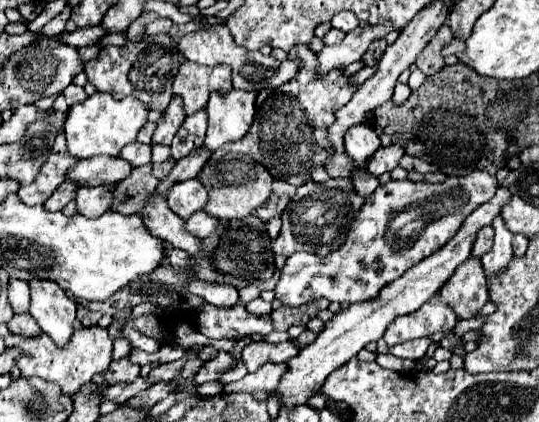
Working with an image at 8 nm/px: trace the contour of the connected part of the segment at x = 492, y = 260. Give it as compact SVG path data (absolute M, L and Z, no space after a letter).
M497 216L491 226L493 226L493 230L495 230L493 246L491 246L491 250L481 258L487 278L493 278L497 272L501 272L501 270L509 264L509 260L511 260L511 256L513 256L513 252L511 252L511 238L513 238L513 234L511 234L509 230L505 230L505 224L501 222L501 216Z

